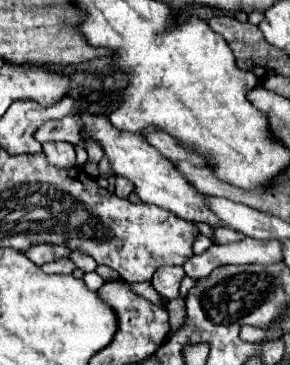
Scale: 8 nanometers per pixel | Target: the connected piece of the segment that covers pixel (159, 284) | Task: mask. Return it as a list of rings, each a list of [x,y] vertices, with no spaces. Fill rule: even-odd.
[[[161,266],[161,268],[155,272],[151,284],[153,284],[153,288],[155,288],[163,298],[173,300],[173,298],[179,298],[179,296],[181,296],[181,294],[179,294],[179,284],[181,284],[183,276],[185,276],[183,266]]]

